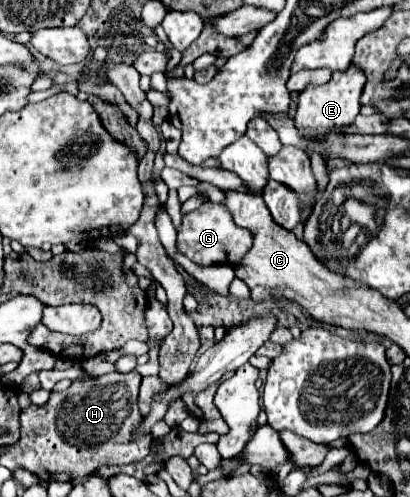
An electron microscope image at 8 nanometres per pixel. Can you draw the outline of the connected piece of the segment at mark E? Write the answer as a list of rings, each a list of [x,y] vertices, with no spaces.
[[[351,65],[345,73],[335,71],[327,85],[307,87],[299,95],[299,105],[297,105],[297,115],[295,115],[295,125],[297,125],[299,135],[303,139],[319,141],[321,137],[325,137],[329,133],[345,133],[345,129],[349,125],[353,125],[355,117],[359,115],[359,109],[361,109],[359,97],[361,97],[363,85],[365,85],[363,71],[359,71],[355,65]]]

